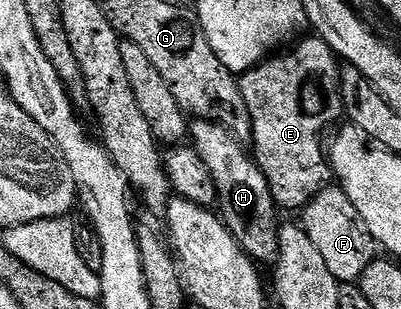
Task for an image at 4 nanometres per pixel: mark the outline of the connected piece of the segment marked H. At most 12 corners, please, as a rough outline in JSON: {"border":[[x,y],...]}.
{"border":[[226,127],[189,139],[215,182],[217,211],[260,264],[279,254],[281,220],[265,173]]}

